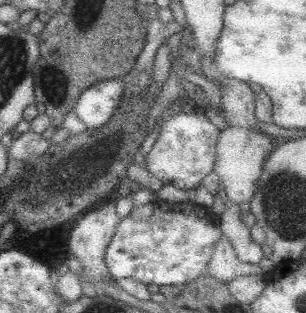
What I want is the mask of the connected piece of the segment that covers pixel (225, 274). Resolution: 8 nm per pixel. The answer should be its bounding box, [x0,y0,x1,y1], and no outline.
[204,234,263,284]

